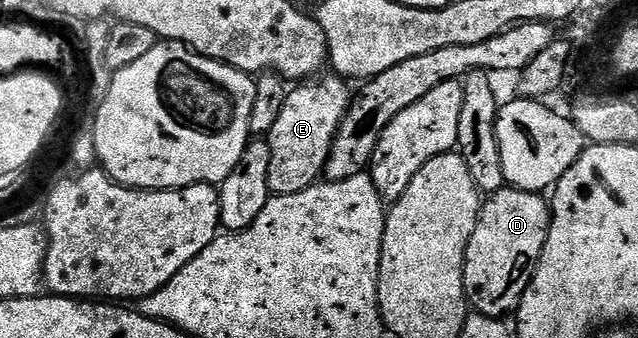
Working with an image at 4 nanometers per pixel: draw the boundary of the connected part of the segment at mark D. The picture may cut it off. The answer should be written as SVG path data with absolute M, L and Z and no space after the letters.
M506 185L487 196L464 258L464 288L473 312L496 318L515 312L534 277L551 224L552 209L543 194Z

